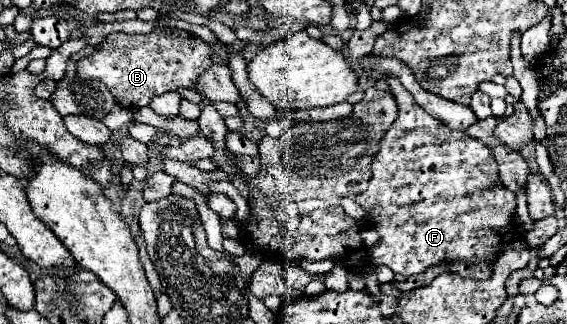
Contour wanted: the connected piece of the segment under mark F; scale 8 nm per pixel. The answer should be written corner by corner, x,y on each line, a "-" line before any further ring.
393,76
387,80
387,86
393,96
397,96
399,116
383,136
381,150
371,164
373,178
369,180
369,190
363,196
357,196
357,202
373,218
373,226
381,236
381,242
367,250
371,264
383,264
395,274
413,276
441,262
495,262
495,258
499,258
505,250
505,242
491,244
491,224
501,224
501,208
507,208
503,210
503,222
513,220
511,208
515,208
515,194
505,186
495,184
499,172
489,148
479,140
471,140
467,136
459,138
459,132
439,124
433,116
427,116
427,112
415,104
413,96

